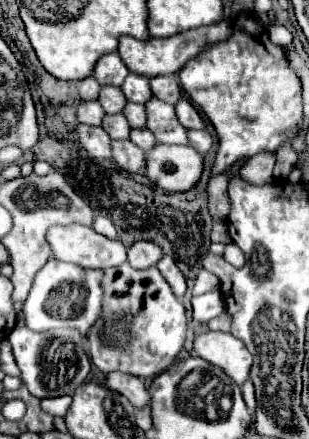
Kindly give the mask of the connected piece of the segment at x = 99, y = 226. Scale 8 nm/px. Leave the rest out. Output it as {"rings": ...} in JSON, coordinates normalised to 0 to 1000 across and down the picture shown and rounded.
{"rings":[[[317,492],[317,497],[304,501],[304,519],[311,519],[330,538],[343,538],[343,542],[356,542],[356,547],[382,547],[382,528],[375,528],[369,510],[362,510],[350,497]]]}

